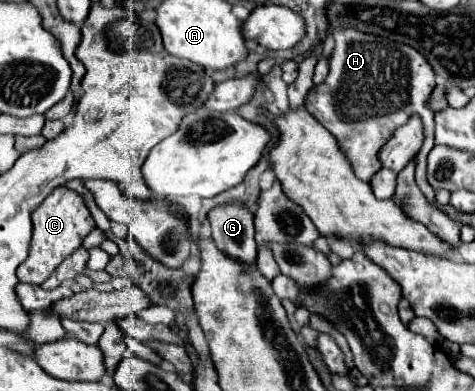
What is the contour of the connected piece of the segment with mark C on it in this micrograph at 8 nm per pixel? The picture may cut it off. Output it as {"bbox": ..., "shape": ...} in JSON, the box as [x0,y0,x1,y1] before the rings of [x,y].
{"bbox":[17,186,95,284],"shape":[[[59,186],[41,202],[41,206],[33,212],[33,240],[31,240],[31,252],[29,258],[17,268],[17,278],[19,282],[29,282],[29,284],[43,284],[53,270],[69,258],[77,248],[81,248],[83,238],[95,228],[95,222],[89,214],[89,210],[83,204],[83,198],[75,194],[73,190]]]}

